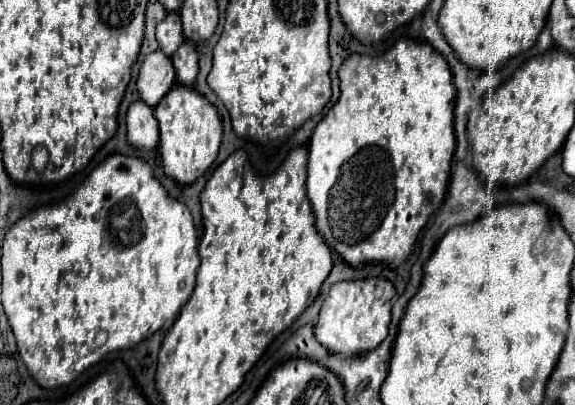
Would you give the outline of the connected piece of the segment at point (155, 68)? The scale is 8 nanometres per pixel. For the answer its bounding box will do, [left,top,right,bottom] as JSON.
[136,50,176,108]

